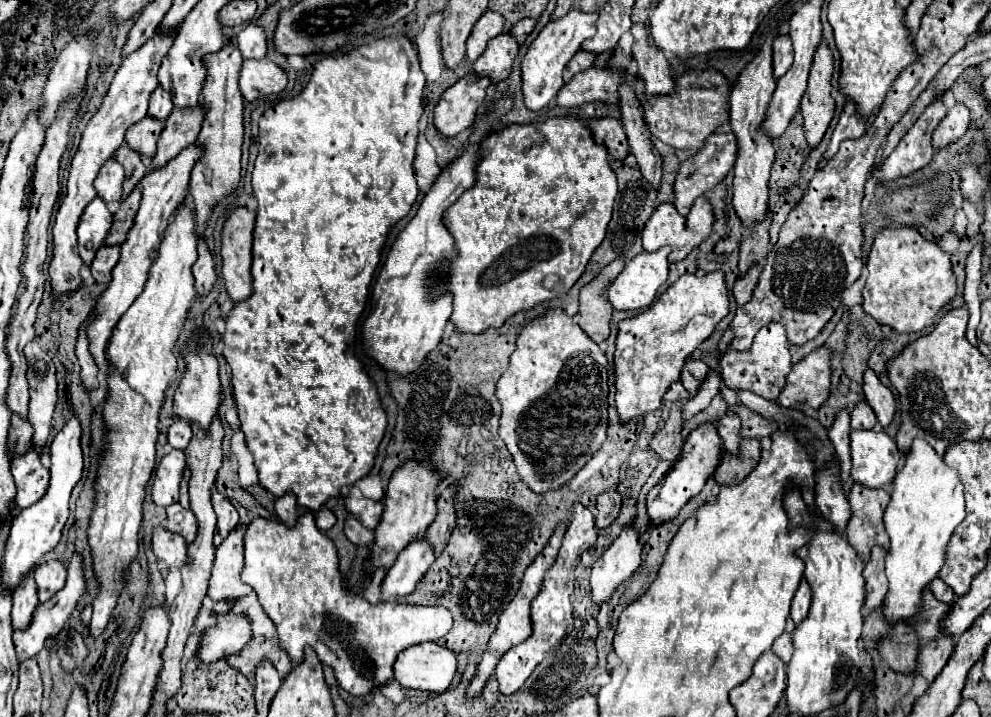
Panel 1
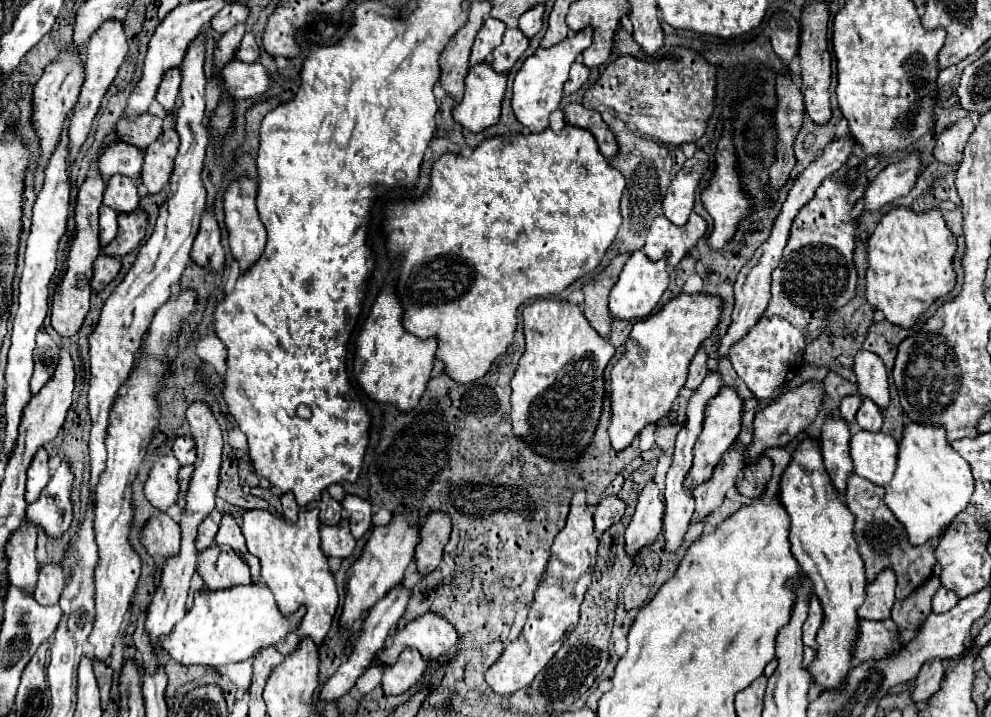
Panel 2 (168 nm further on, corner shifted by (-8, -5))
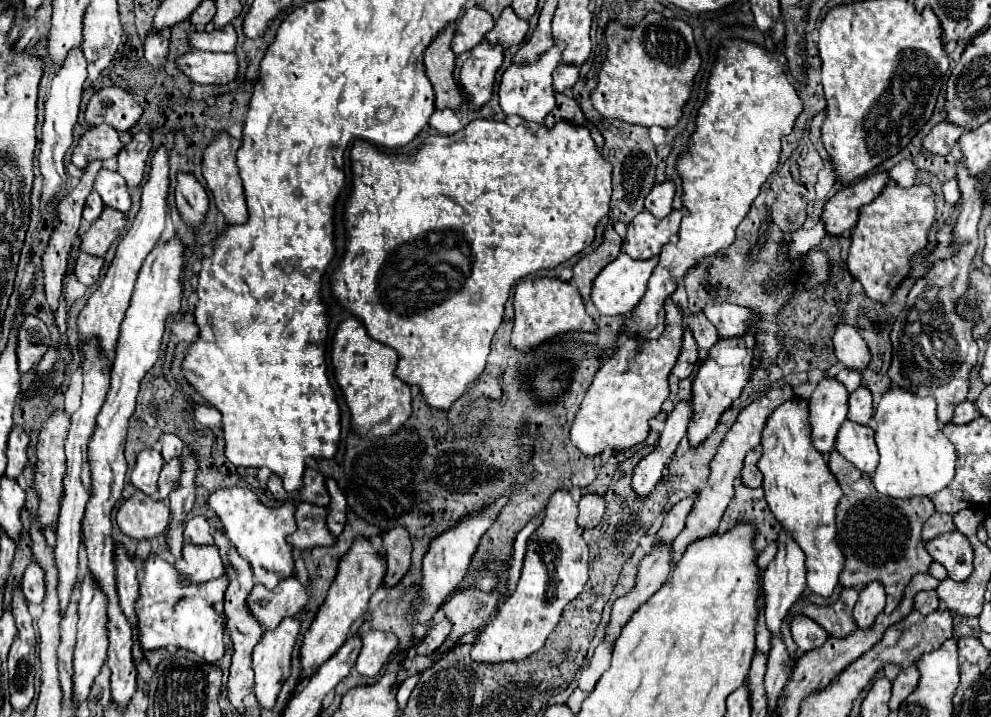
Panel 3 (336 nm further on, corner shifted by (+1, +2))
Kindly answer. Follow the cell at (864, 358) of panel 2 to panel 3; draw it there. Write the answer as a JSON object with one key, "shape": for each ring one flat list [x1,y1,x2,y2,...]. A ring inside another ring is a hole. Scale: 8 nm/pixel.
{"shape":[[844,322,836,324,836,330,834,330,834,352,836,352,836,358,846,366,846,368,852,368,852,370,864,370,870,362,870,352,868,352,868,346,866,342,860,338,858,330,854,326,848,326]]}

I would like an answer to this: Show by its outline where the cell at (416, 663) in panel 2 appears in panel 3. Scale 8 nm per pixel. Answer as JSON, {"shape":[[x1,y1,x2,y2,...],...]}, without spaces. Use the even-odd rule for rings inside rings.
{"shape":[[368,630,362,632,360,636,362,636,362,650,358,654,354,668,364,676,376,676,388,662,388,656,398,646,398,638,394,634,378,630]]}

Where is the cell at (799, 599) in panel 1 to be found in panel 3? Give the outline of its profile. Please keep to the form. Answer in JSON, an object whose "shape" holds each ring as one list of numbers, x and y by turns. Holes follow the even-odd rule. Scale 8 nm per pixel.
{"shape":[[800,614,792,620,792,638,802,652,808,652,822,646,828,638,828,632,820,624,816,624,812,618]]}

